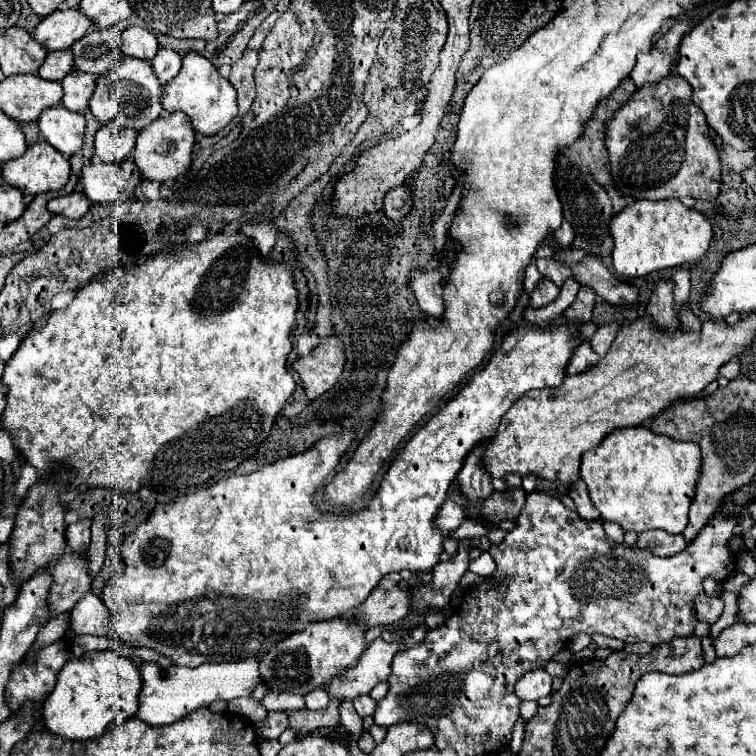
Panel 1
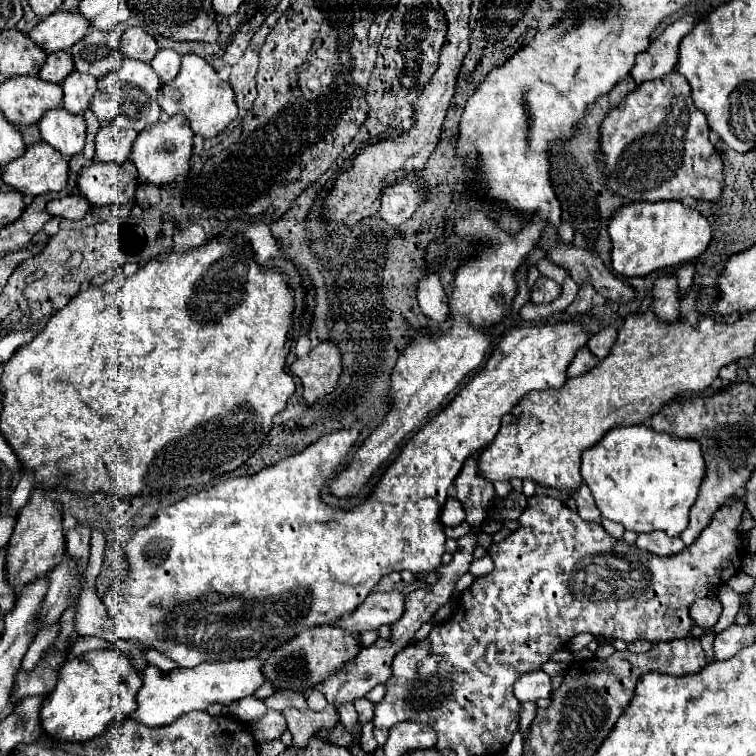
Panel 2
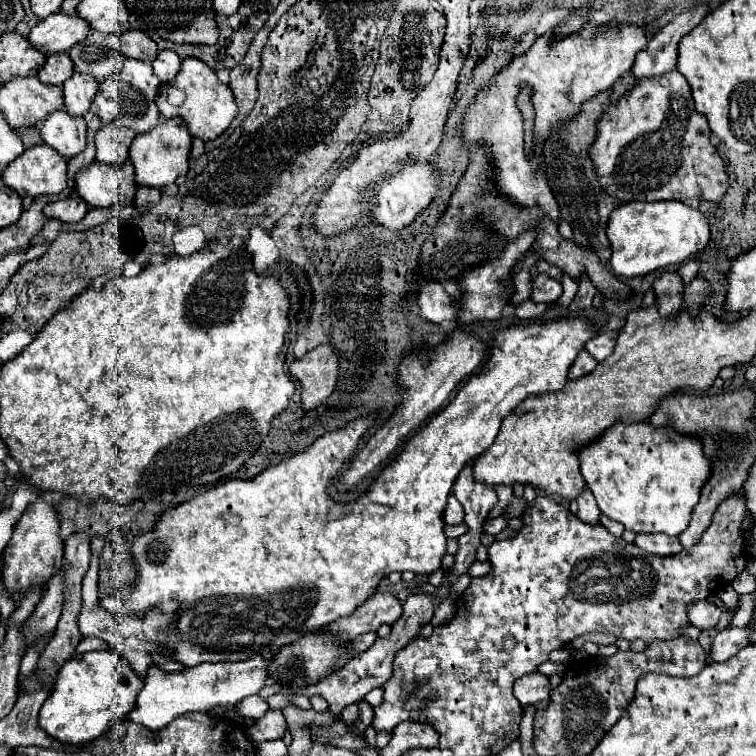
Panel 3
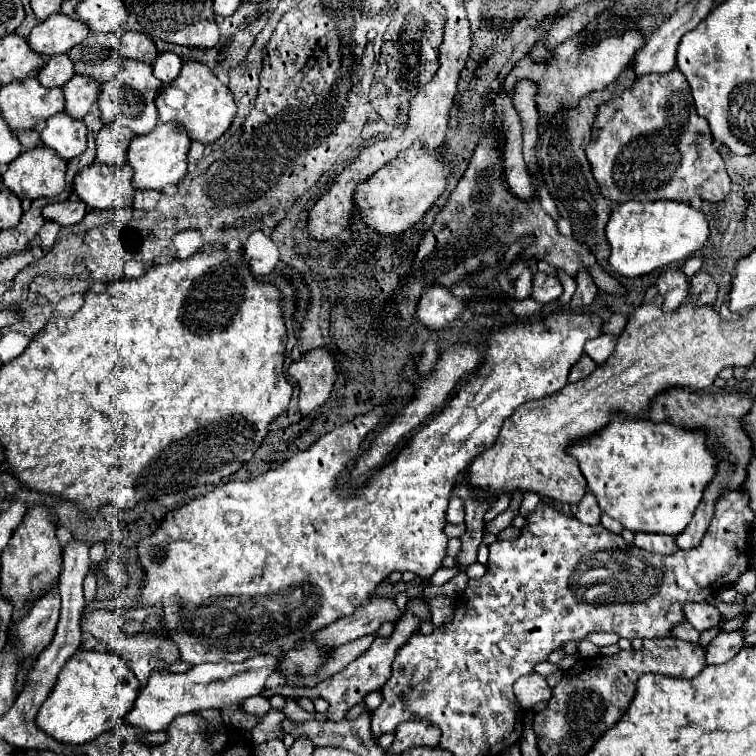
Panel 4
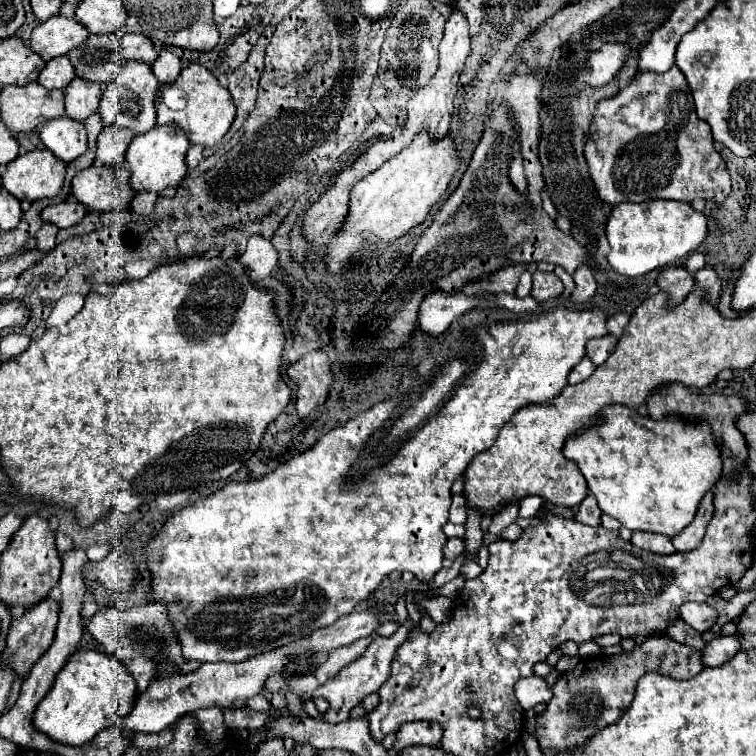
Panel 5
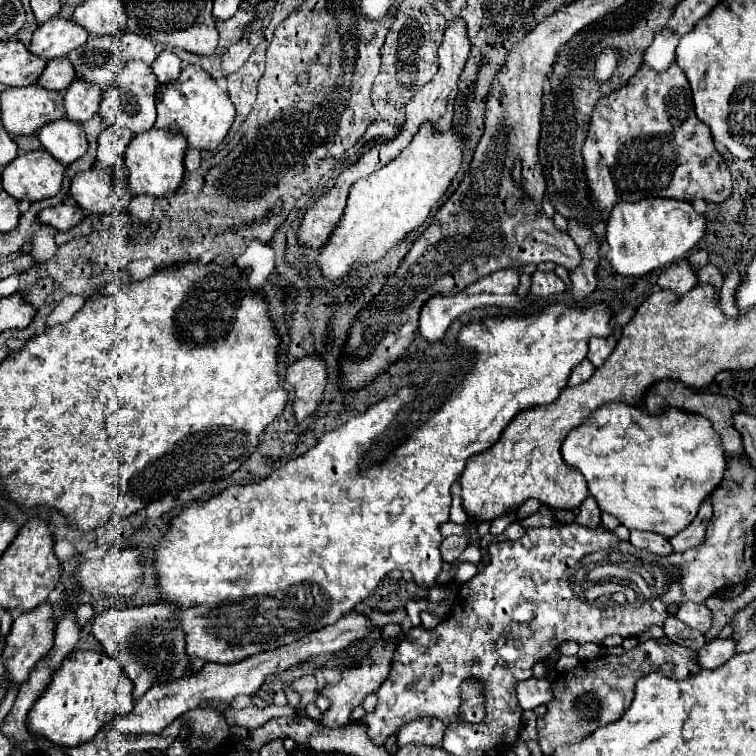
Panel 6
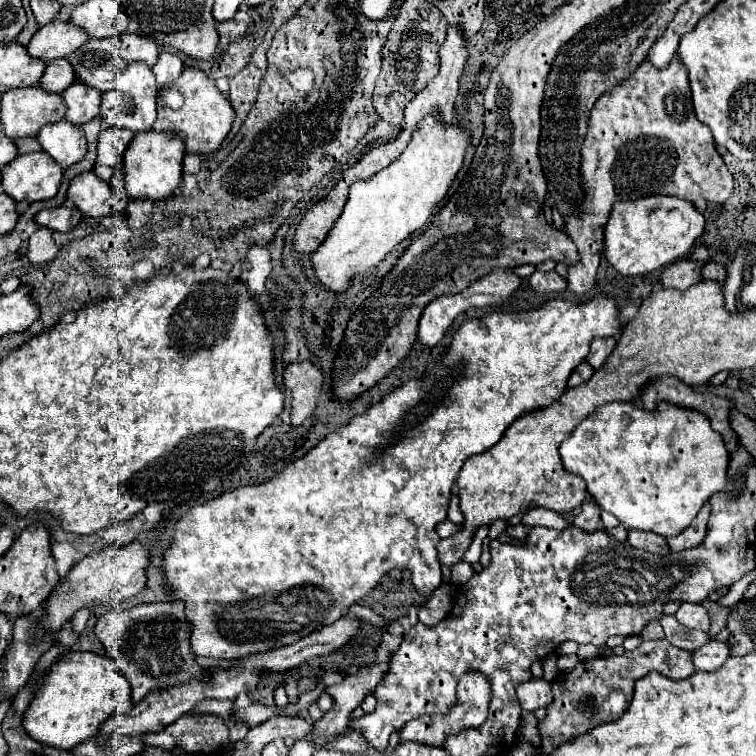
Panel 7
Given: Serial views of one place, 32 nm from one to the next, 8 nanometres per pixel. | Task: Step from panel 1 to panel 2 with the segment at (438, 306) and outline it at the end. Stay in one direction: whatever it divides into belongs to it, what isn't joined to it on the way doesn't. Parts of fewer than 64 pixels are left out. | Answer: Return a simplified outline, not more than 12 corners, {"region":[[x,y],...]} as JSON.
{"region":[[438,274],[418,282],[418,306],[434,322],[450,318]]}

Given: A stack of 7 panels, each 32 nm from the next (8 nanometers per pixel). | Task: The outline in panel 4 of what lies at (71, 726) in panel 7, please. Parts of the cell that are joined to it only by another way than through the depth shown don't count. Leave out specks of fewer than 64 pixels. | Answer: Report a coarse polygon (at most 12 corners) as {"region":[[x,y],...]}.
{"region":[[78,650],[38,710],[58,742],[116,728],[140,692],[112,652]]}

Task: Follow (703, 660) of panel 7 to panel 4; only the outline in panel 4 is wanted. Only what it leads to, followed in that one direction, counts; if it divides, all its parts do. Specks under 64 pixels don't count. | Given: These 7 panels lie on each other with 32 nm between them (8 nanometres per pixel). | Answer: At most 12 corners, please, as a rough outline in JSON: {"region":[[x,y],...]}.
{"region":[[720,632],[706,664],[724,664],[744,646],[744,632]]}

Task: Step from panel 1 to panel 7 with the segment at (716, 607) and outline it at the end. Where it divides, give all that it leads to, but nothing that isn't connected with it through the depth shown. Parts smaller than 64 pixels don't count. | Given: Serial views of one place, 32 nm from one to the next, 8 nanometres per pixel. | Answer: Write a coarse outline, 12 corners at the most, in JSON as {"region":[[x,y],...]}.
{"region":[[684,602],[674,616],[686,628],[710,630],[704,606]]}

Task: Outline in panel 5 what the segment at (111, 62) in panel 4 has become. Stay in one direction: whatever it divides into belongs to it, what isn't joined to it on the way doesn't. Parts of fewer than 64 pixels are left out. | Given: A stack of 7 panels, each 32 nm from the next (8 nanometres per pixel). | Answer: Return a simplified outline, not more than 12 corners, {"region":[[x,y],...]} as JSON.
{"region":[[92,34],[68,58],[106,84],[122,70],[118,34]]}

